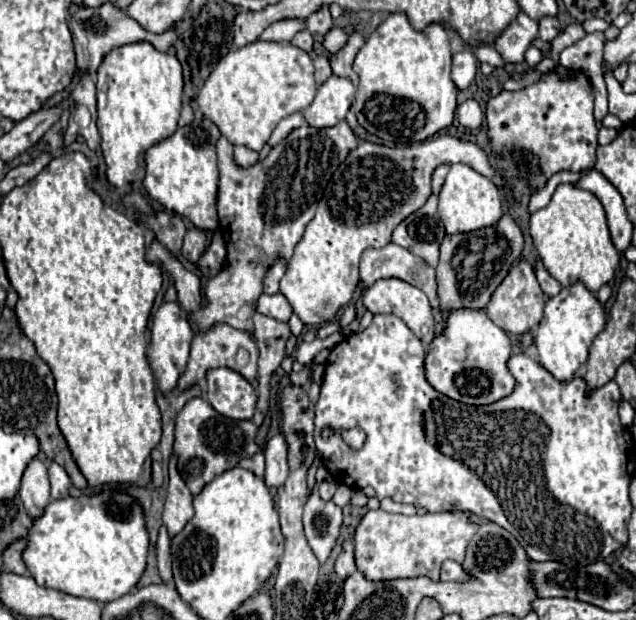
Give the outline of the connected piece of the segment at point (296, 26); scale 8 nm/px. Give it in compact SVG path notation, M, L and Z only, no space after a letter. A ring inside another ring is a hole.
M280 20L276 24L270 24L258 40L274 40L274 42L290 42L296 32L304 28L302 20Z

